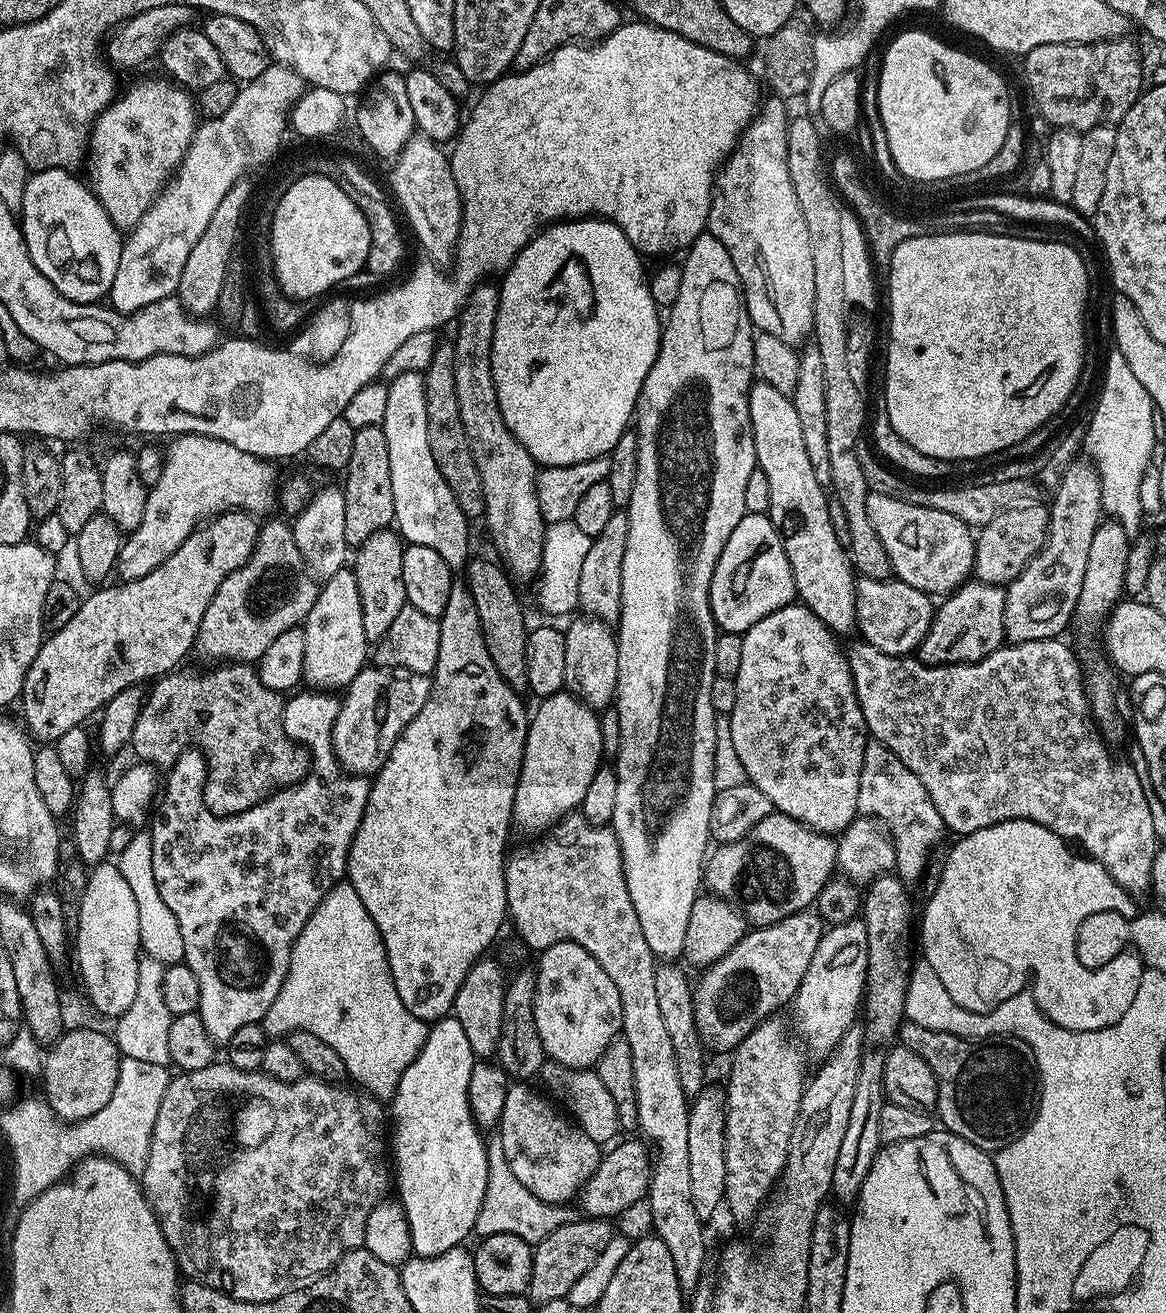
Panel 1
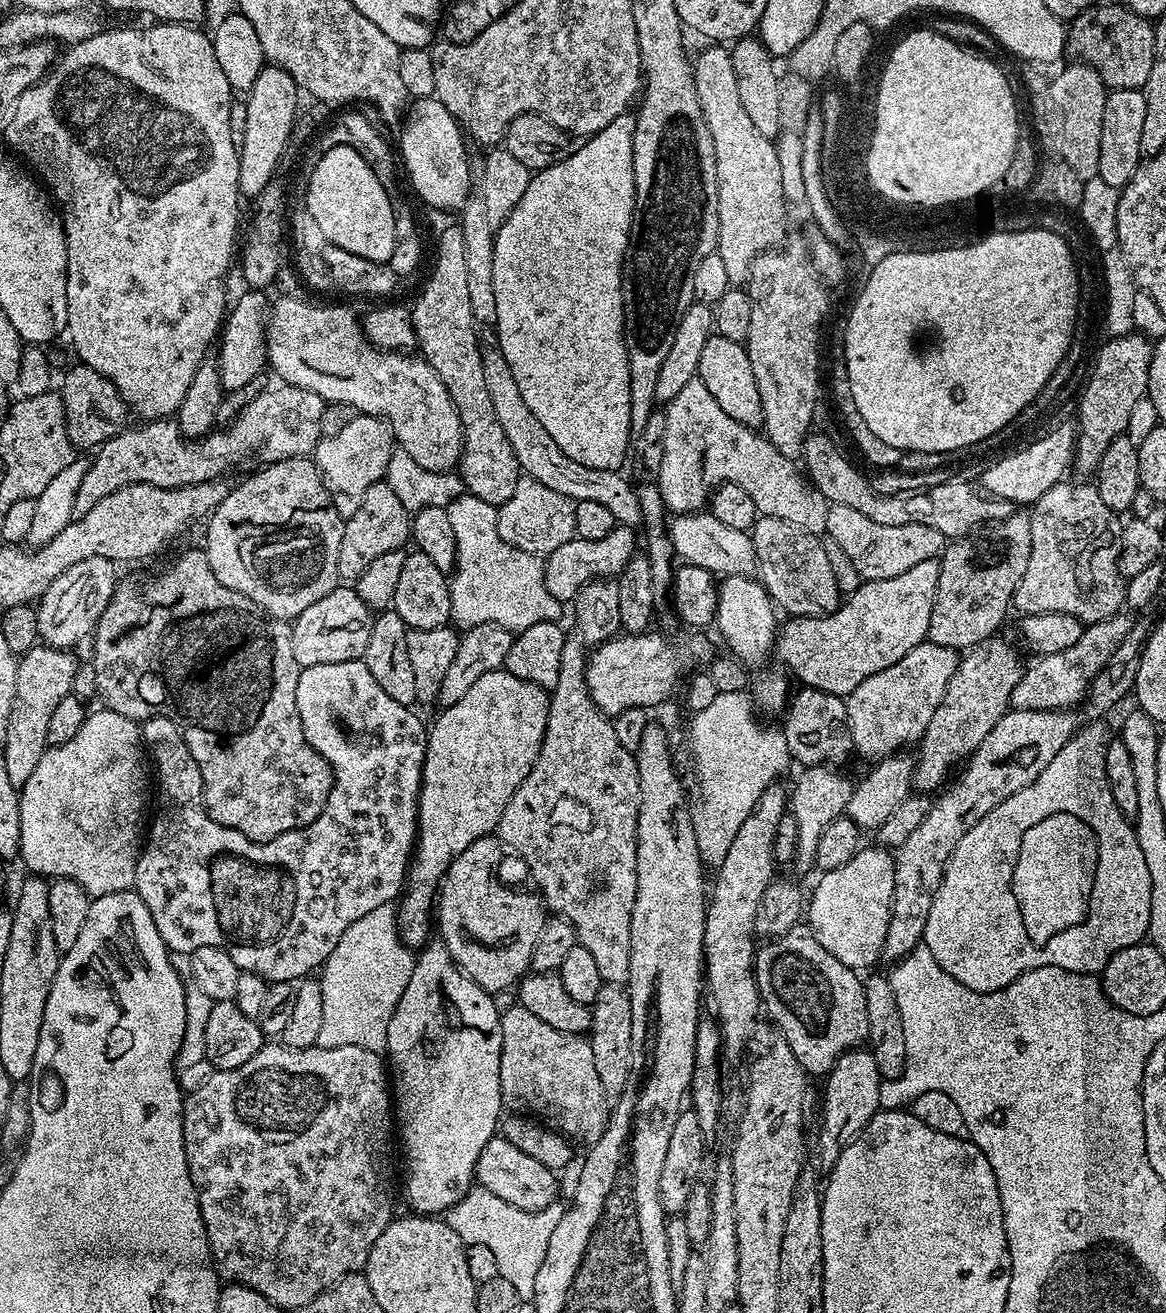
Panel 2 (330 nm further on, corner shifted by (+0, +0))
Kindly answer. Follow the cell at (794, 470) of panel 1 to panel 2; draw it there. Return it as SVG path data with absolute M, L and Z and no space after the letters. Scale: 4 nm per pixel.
M719 334L709 336L706 346L702 346L702 356L698 358L698 378L703 381L706 390L714 394L714 402L718 402L718 406L722 406L734 422L745 424L750 430L763 425L764 406L754 376L754 366L750 366L748 349L741 341Z

